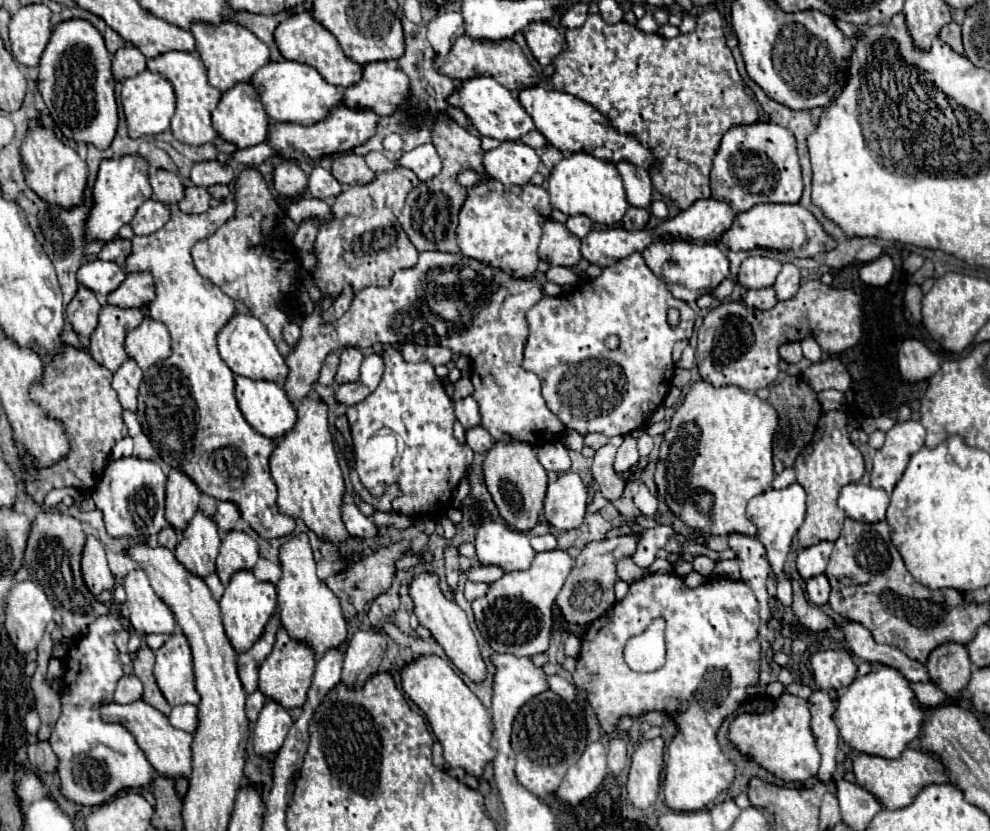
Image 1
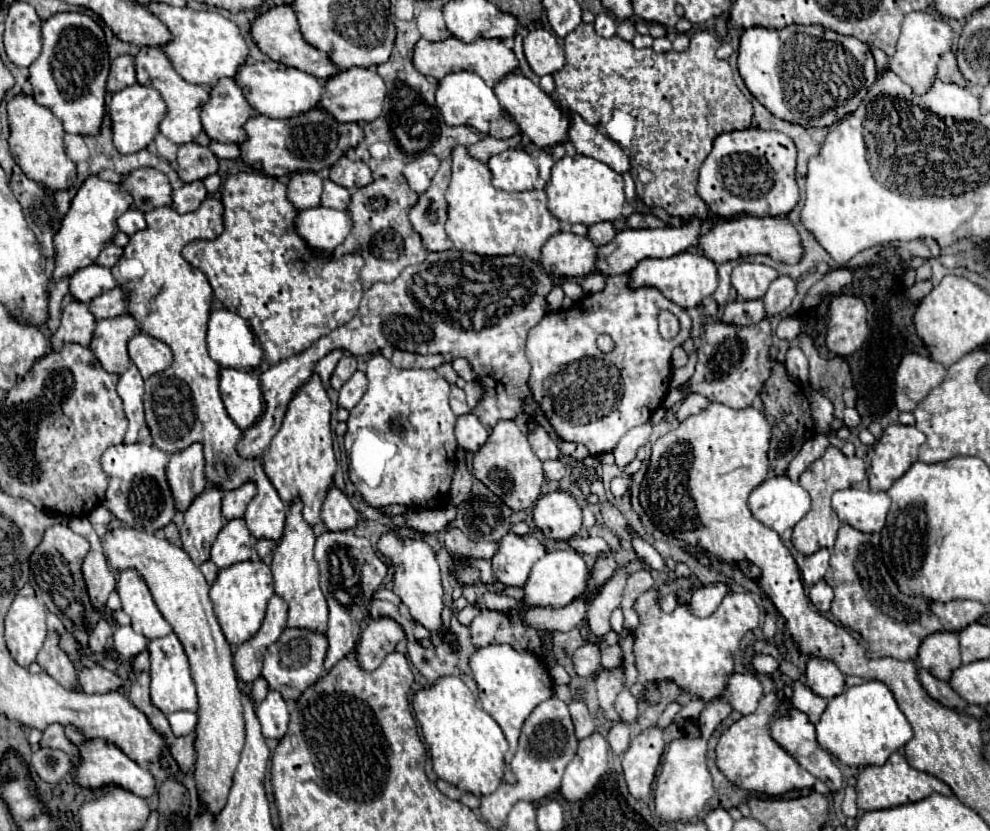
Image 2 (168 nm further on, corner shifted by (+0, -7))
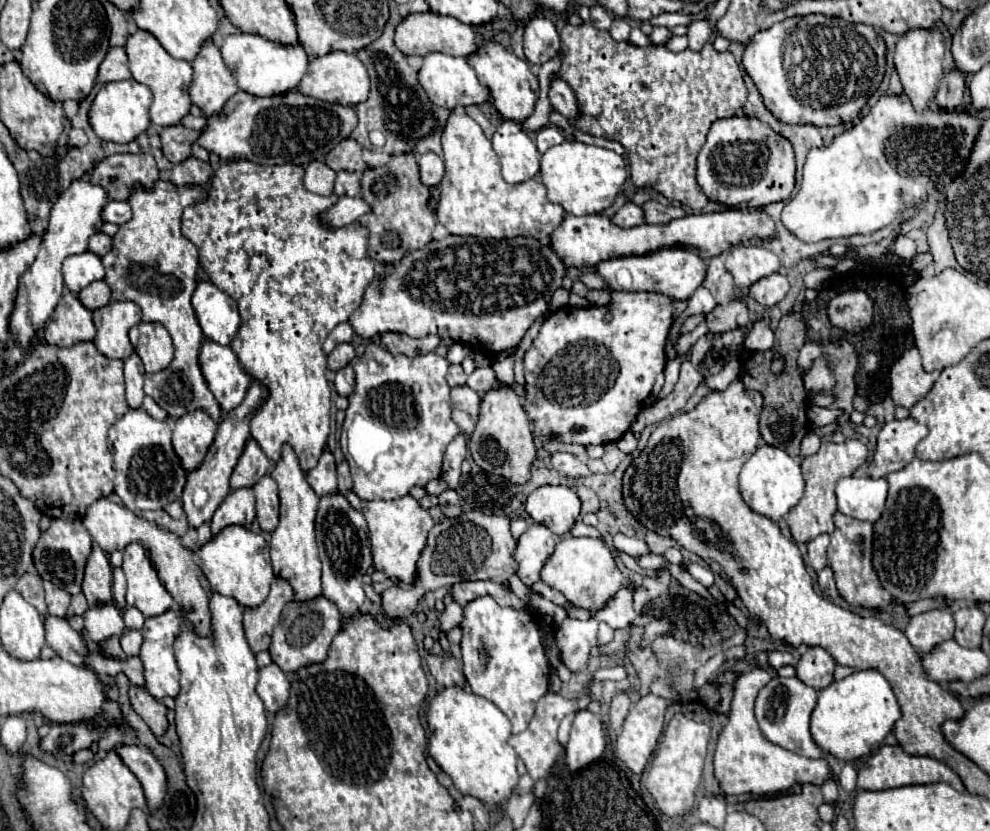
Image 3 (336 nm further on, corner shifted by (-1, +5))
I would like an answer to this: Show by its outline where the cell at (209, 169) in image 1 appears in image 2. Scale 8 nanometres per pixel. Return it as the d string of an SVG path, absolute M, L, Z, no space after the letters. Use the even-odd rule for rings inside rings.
M196 142L178 148L178 176L188 184L216 174L218 166L218 158L210 148L204 148Z

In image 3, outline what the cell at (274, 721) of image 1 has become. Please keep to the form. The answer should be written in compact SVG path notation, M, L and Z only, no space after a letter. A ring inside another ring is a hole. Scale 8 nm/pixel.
M269 664L259 668L259 680L257 680L257 694L263 700L265 708L275 714L279 708L283 708L287 704L289 698L289 678L287 674L277 666L277 664Z

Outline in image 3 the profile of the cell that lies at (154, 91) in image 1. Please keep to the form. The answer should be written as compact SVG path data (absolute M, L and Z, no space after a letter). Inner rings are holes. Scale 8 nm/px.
M133 78L121 82L109 82L97 92L95 100L89 106L89 124L101 140L127 144L147 130L151 122L149 106L151 106L151 90L147 90L147 86L135 82Z

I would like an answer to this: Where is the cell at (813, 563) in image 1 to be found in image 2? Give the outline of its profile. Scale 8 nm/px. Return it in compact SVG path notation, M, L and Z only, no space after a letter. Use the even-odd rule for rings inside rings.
M826 548L806 556L806 564L802 568L802 578L808 586L812 586L814 582L820 582L824 578L824 574L828 570L828 558L830 558L830 554Z

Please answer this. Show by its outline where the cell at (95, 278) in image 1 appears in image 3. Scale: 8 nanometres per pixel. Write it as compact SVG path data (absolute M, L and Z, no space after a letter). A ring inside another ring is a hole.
M83 252L83 254L65 258L61 272L63 272L63 282L71 292L79 292L81 288L89 286L91 282L103 280L105 276L101 258L91 252Z

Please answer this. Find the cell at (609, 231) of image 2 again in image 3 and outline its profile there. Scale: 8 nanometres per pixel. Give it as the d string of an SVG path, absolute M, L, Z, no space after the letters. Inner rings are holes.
M627 202L613 218L611 218L617 226L625 226L625 228L631 228L631 226L639 226L645 222L645 214L643 214L643 208L633 204L633 202Z

